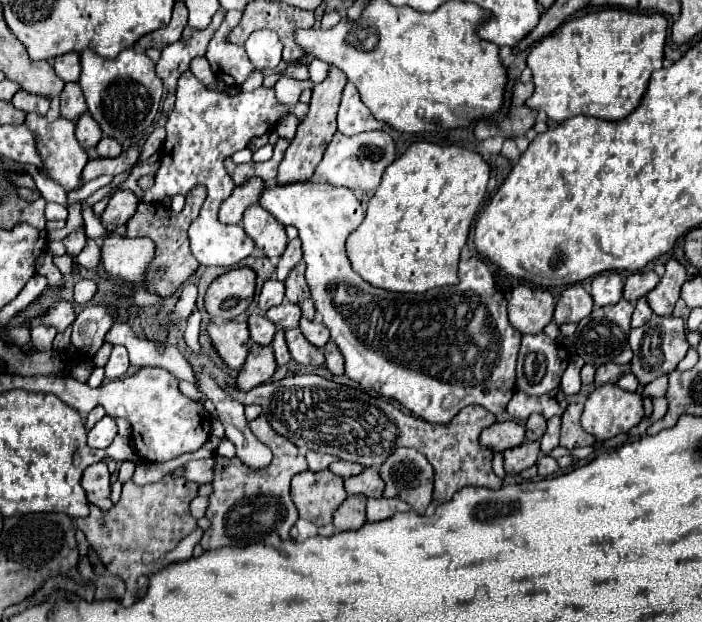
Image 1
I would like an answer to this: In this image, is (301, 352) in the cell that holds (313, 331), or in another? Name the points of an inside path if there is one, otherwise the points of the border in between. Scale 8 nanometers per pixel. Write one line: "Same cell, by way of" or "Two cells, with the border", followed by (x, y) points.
Two cells, with the border (299, 327), (302, 330), (304, 337), (310, 343), (312, 343), (312, 345), (315, 345), (316, 347), (319, 347), (321, 350), (323, 350)

